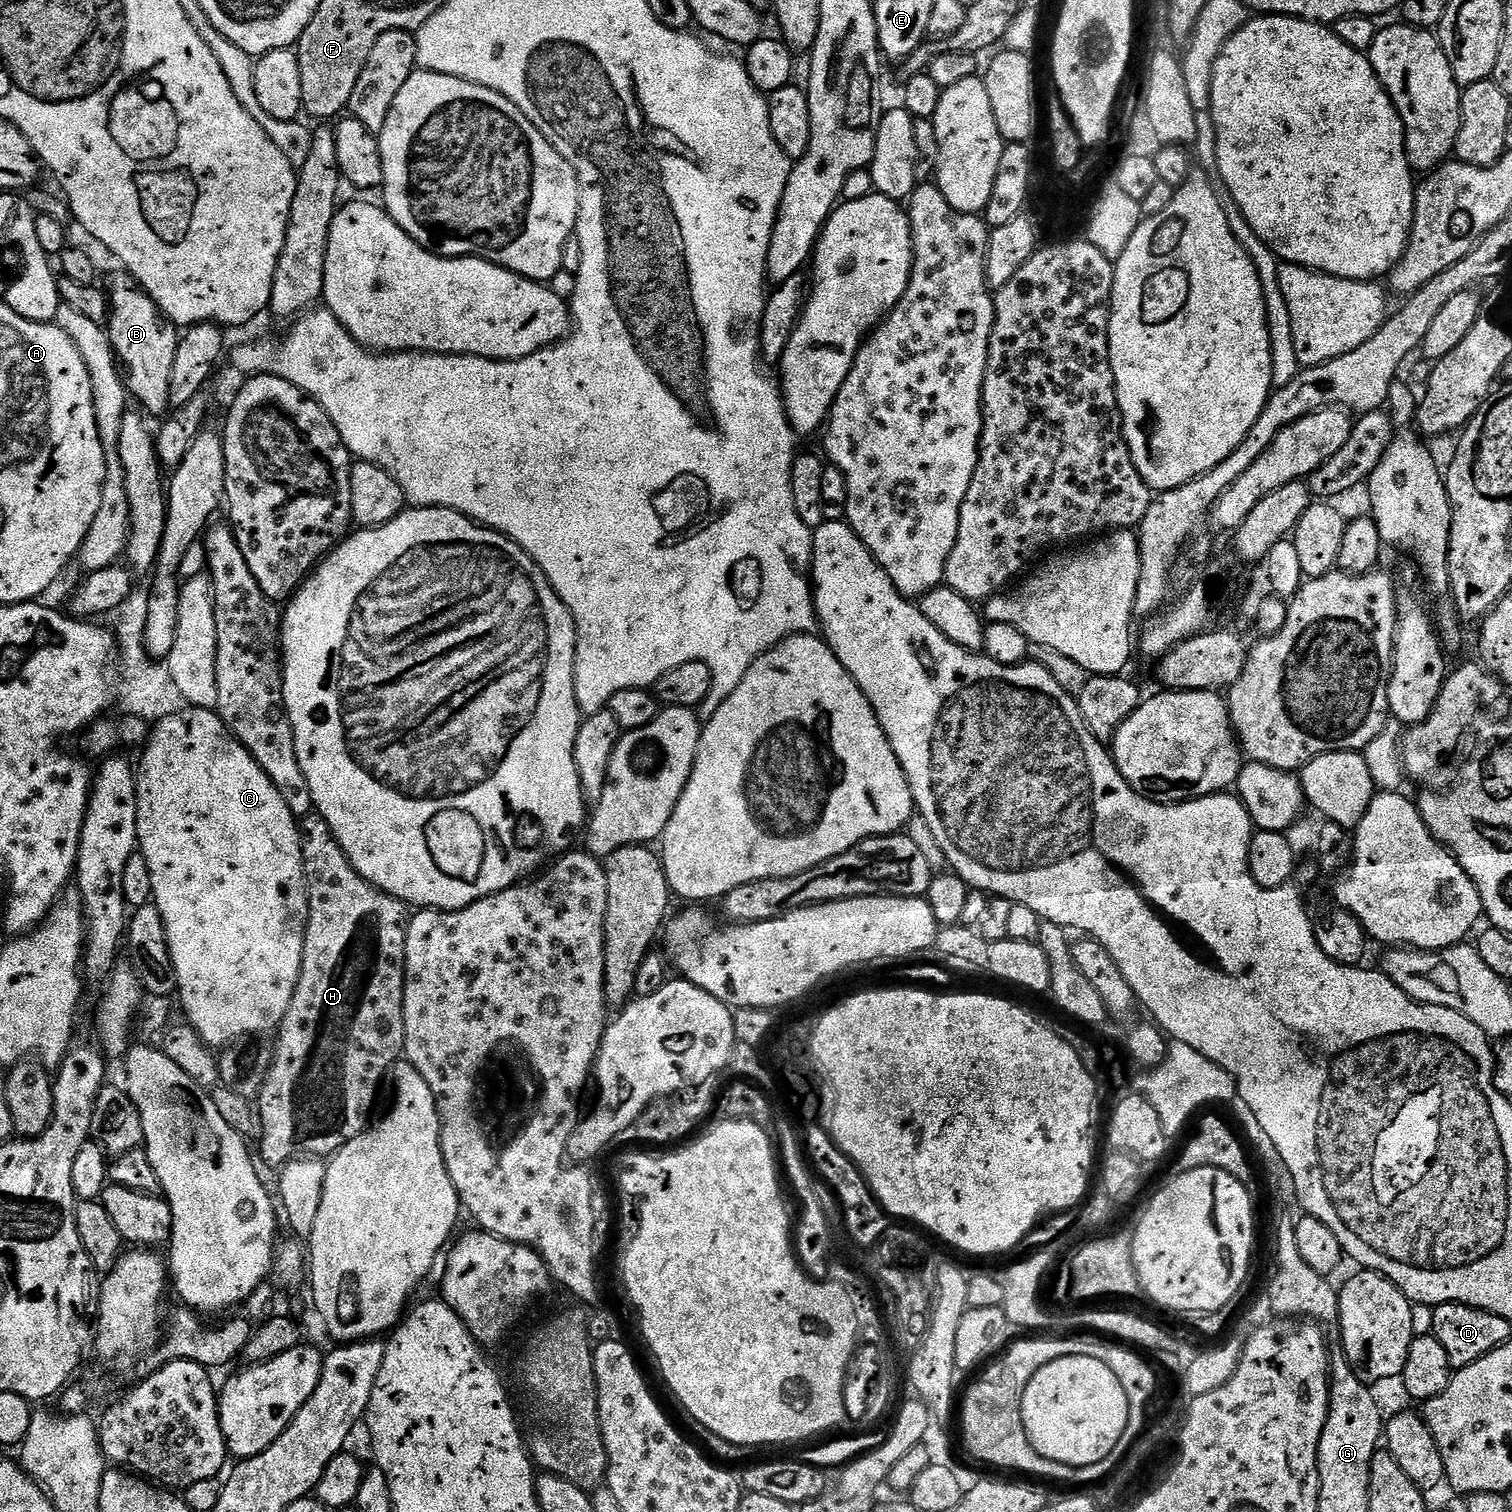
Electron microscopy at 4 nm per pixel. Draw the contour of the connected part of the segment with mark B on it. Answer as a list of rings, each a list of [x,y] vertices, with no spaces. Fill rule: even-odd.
[[[123,270],[117,273],[117,276],[106,284],[108,297],[106,329],[122,365],[123,375],[126,377],[127,395],[132,398],[136,396],[137,402],[141,404],[139,407],[149,417],[167,417],[172,408],[170,373],[174,370],[174,354],[178,354],[181,333],[177,325],[164,317],[158,305],[147,296],[133,276]]]

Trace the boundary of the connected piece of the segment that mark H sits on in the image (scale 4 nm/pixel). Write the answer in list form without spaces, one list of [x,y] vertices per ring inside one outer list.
[[[318,814],[303,817],[299,821],[300,845],[304,859],[304,877],[308,887],[308,929],[304,935],[304,961],[300,971],[300,981],[294,990],[294,998],[288,1007],[284,1021],[280,1023],[278,1037],[280,1045],[274,1048],[272,1067],[266,1073],[266,1079],[258,1093],[258,1107],[262,1118],[262,1134],[258,1141],[259,1159],[268,1164],[283,1166],[300,1157],[328,1158],[346,1142],[355,1136],[361,1136],[373,1119],[372,1107],[376,1104],[376,1095],[380,1092],[380,1083],[389,1079],[390,1073],[398,1061],[404,1056],[404,959],[406,958],[406,934],[410,919],[409,905],[403,904],[398,898],[378,890],[346,858],[342,846],[334,838],[326,818]]]

